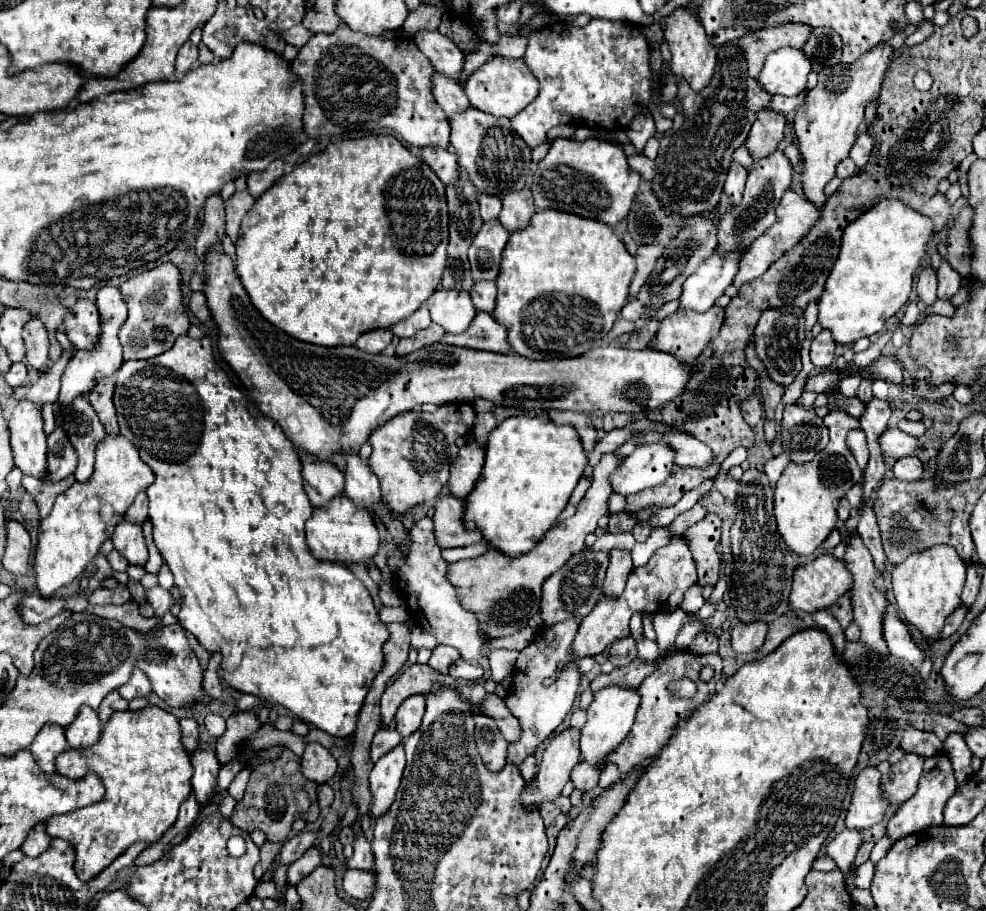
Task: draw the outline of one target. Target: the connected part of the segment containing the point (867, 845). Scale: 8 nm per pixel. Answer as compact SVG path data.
M864 842L864 844L860 846L860 850L858 850L858 854L856 854L856 860L854 860L854 866L852 866L852 874L856 872L856 868L858 868L860 864L864 864L864 862L870 858L872 846L874 846L874 842Z

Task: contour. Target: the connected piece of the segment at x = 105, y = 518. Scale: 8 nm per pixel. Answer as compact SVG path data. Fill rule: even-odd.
M106 436L104 442L100 442L92 478L88 482L74 482L56 498L48 518L40 520L34 568L42 596L52 596L58 588L86 572L102 544L110 540L116 524L124 520L124 514L132 506L136 494L146 490L152 482L152 470L140 460L138 450L124 436Z

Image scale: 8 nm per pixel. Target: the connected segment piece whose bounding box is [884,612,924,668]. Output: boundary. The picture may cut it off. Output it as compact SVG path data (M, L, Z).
M888 612L884 618L884 638L888 642L890 654L900 658L902 662L912 664L914 668L918 668L924 662L924 652L912 640L908 626L900 618L896 618Z

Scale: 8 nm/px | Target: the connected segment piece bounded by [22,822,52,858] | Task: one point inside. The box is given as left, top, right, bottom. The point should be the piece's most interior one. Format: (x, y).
(38, 841)

